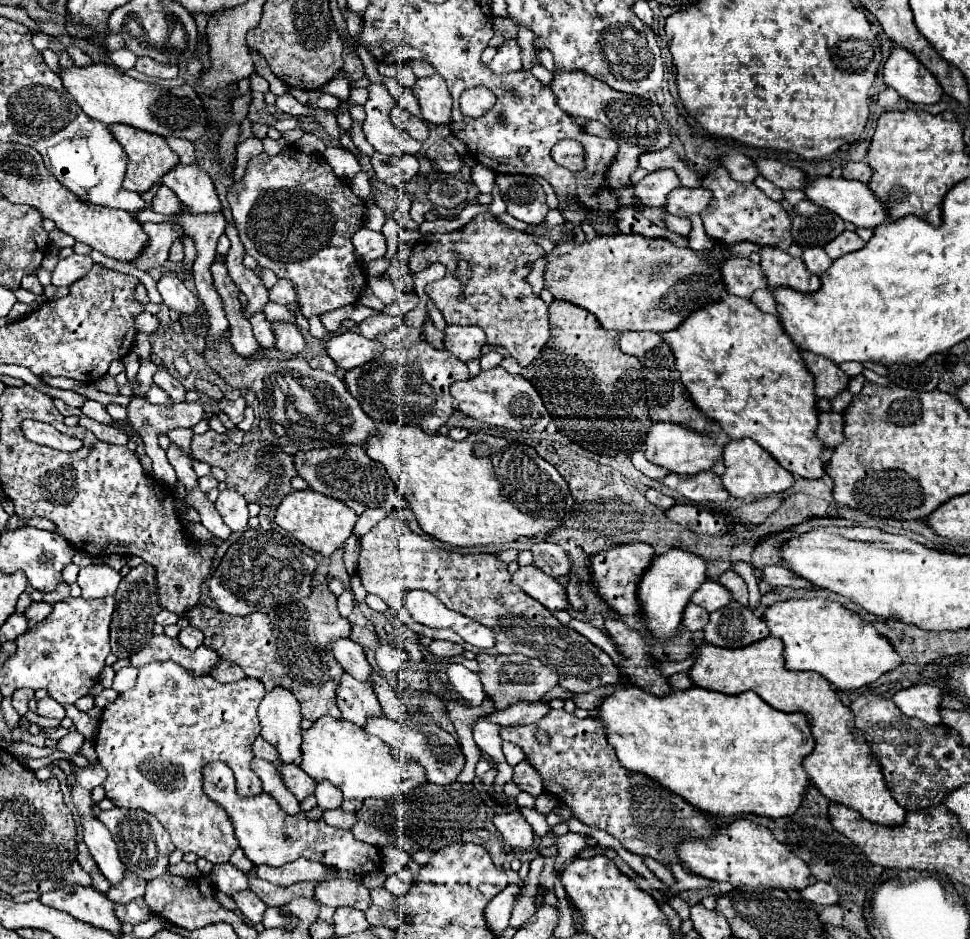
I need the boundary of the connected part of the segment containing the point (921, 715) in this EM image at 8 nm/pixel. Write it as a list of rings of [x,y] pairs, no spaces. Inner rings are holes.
[[[917,684],[893,694],[893,702],[897,708],[909,716],[923,720],[925,724],[941,724],[939,704],[941,704],[941,690],[931,684]]]

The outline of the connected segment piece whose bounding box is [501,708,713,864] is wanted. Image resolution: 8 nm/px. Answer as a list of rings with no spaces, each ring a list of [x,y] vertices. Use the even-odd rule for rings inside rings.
[[[551,708],[537,724],[501,728],[501,738],[523,748],[525,760],[543,776],[543,788],[561,798],[583,824],[609,832],[633,854],[651,856],[663,864],[677,862],[675,844],[687,836],[709,836],[713,820],[647,776],[623,770],[597,720],[595,716],[579,720],[575,714]],[[537,730],[547,732],[547,744],[537,740]]]

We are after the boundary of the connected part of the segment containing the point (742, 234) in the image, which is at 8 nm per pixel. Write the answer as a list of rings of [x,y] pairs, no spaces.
[[[717,168],[709,172],[703,182],[703,188],[713,190],[713,200],[707,210],[701,212],[705,232],[725,244],[737,242],[737,240],[747,240],[755,242],[759,246],[773,244],[783,250],[787,250],[793,244],[793,236],[789,234],[791,226],[791,216],[783,210],[783,206],[771,198],[767,198],[755,184],[749,182],[737,182],[729,176],[725,168]]]

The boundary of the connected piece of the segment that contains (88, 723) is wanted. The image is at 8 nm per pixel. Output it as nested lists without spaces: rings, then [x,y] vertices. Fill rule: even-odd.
[[[67,706],[65,712],[67,712],[67,716],[73,720],[77,732],[81,732],[81,734],[83,734],[87,740],[91,740],[91,742],[97,738],[97,722],[95,722],[93,718],[89,718],[85,712],[77,710],[75,706]]]

